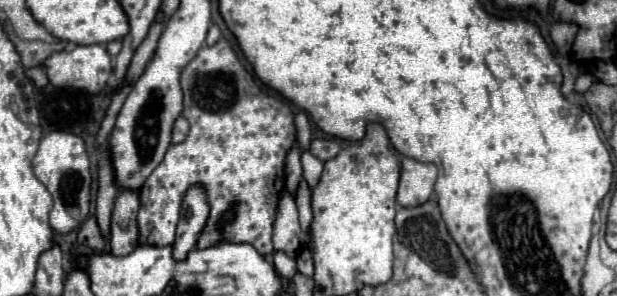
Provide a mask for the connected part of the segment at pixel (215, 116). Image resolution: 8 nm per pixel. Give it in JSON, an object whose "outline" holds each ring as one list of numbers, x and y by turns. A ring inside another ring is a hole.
{"outline":[[224,37,216,45,204,45,198,51,198,55,182,69,180,85,184,93,182,115,188,119,190,131,182,143,168,147,164,161,152,171,152,175,146,179,140,191,142,203,138,211,138,231,140,231,138,241,144,245,156,245,156,247,172,245,176,223,180,217,182,195,188,189,188,185,202,183,208,191,210,219,198,239,198,249,208,249,218,241,230,241,230,243,250,243,262,255,272,253,274,251,272,227,276,219,276,203,280,193,284,191,284,157,296,139,294,111,286,109,282,101,278,103,276,97,264,93,264,89,254,79,254,75,250,75,242,65,242,61,236,57,230,41],[234,201,238,203,234,207,236,219,226,223,224,229,220,231,216,225]]}

